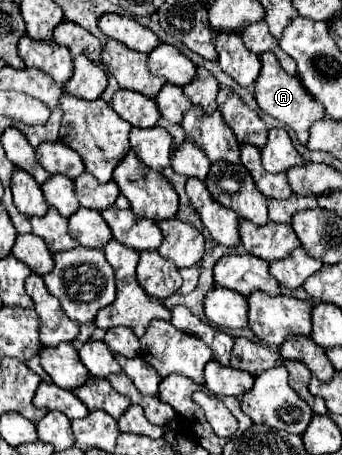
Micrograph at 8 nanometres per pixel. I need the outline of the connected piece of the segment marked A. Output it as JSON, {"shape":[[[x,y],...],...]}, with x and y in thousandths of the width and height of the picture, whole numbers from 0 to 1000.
{"shape":[[[789,114],[766,119],[760,136],[766,136],[766,154],[760,154],[754,176],[743,180],[743,215],[760,233],[760,242],[772,251],[830,268],[836,277],[848,277],[865,290],[865,303],[877,308],[877,316],[895,316],[901,299],[906,299],[906,277],[953,255],[942,233],[930,233],[930,224],[918,224],[906,215],[906,207],[895,202],[895,193],[883,189],[883,180],[865,167],[848,167],[825,154],[825,145],[819,145],[813,127],[801,127],[801,119],[789,119]]]}

